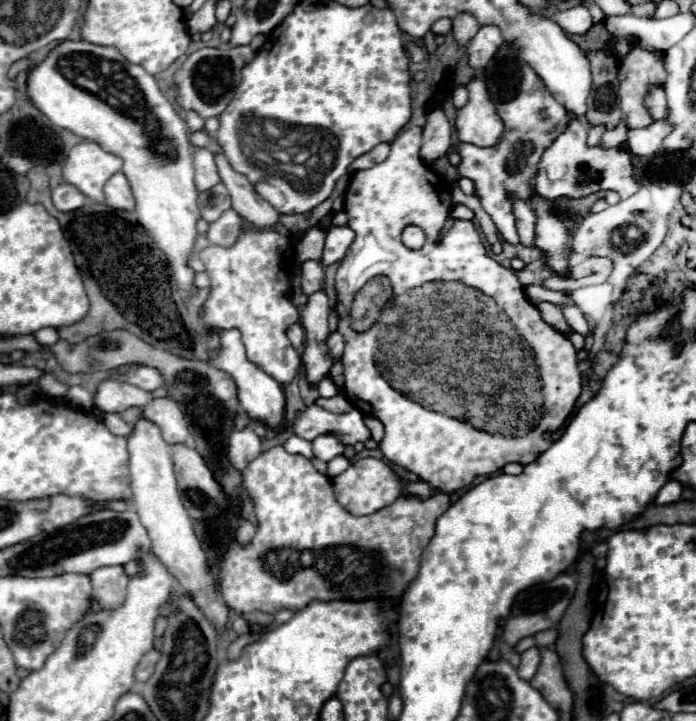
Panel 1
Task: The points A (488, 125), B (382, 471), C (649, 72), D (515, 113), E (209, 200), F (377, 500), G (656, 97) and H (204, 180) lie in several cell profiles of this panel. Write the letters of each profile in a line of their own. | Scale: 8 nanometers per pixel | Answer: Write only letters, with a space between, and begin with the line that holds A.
A
B F
C
D
E
G
H

